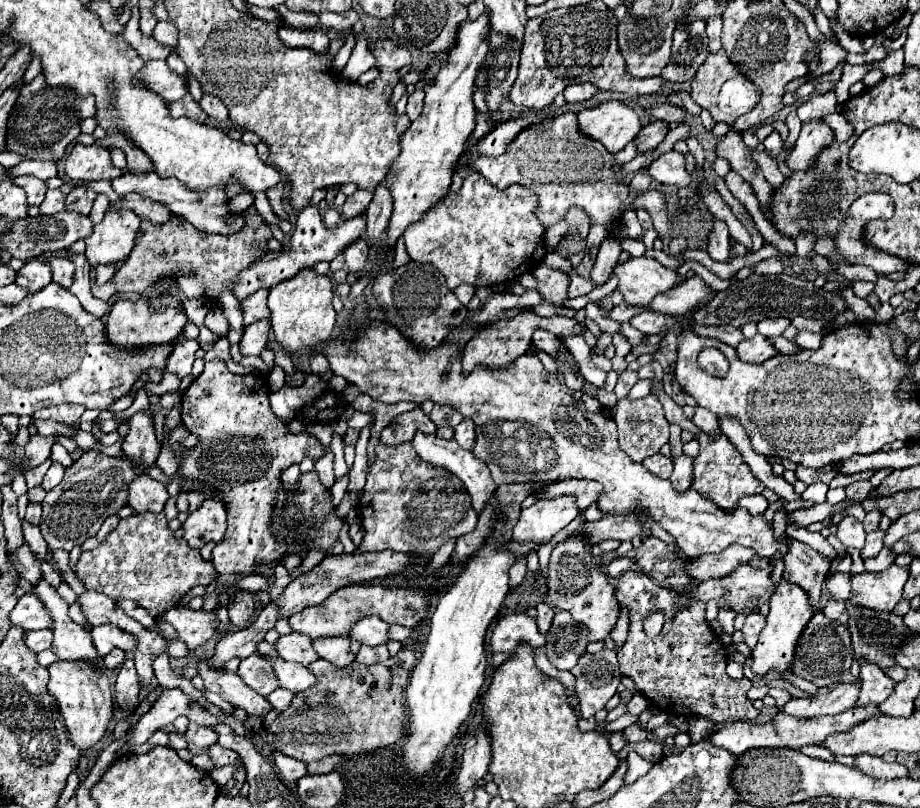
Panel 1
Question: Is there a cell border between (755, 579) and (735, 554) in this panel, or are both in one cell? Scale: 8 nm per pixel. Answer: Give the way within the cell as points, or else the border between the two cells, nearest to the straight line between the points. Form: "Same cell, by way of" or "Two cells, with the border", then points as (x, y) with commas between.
Two cells, with the border (697, 582), (721, 579), (725, 576), (730, 576), (737, 568), (749, 564)

